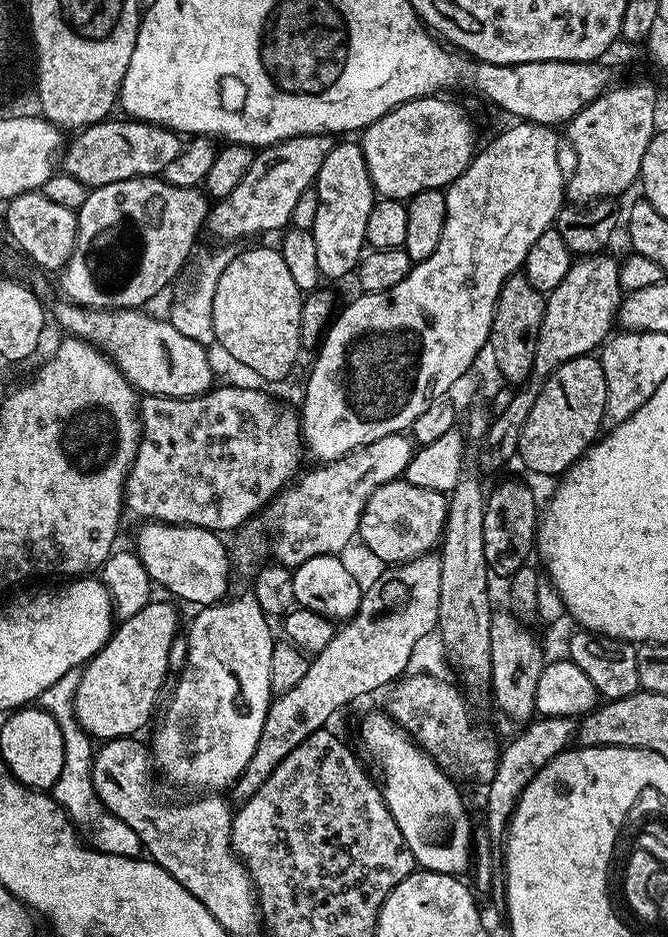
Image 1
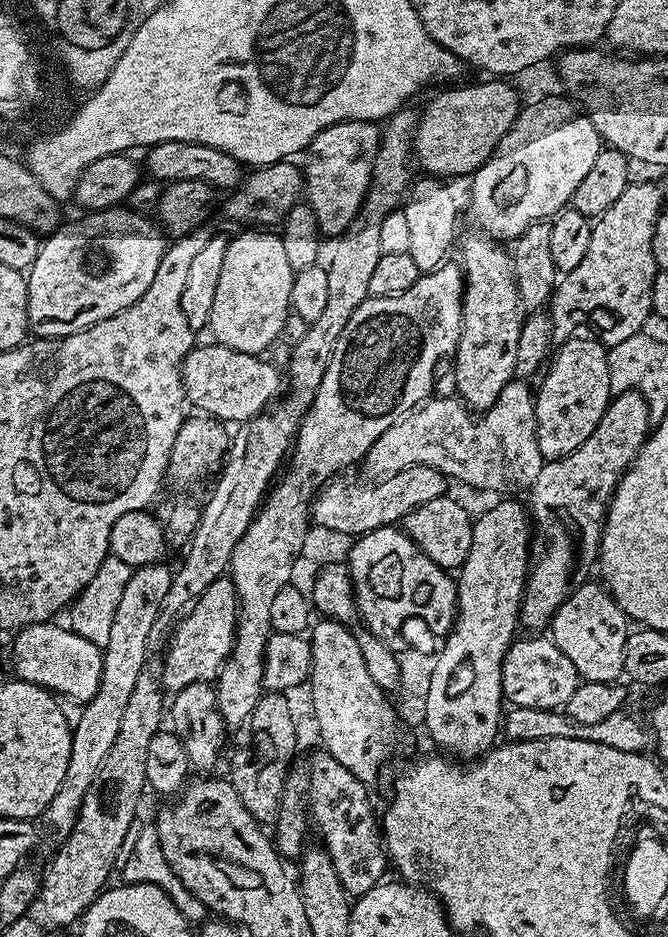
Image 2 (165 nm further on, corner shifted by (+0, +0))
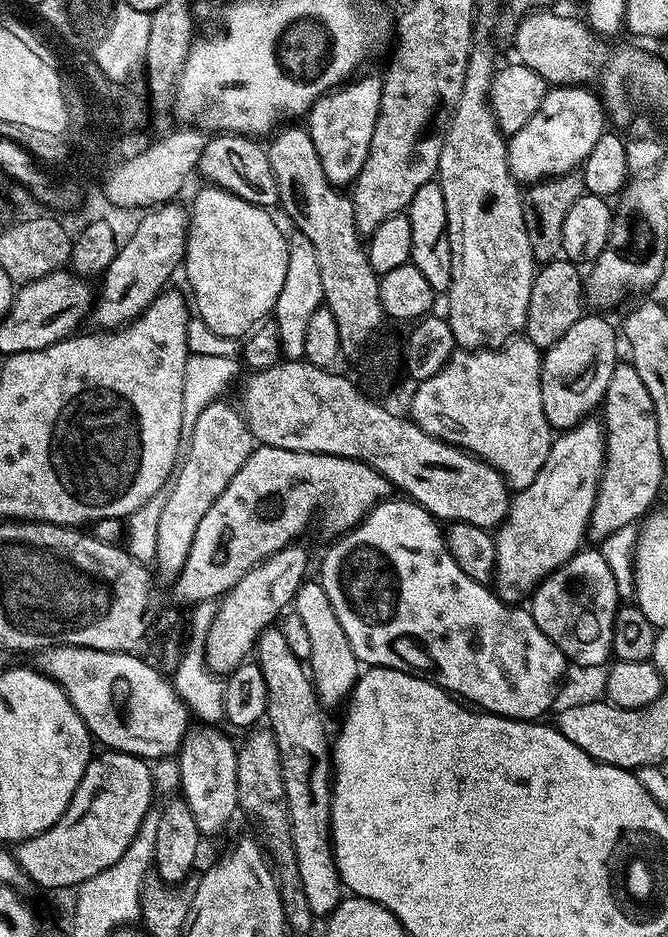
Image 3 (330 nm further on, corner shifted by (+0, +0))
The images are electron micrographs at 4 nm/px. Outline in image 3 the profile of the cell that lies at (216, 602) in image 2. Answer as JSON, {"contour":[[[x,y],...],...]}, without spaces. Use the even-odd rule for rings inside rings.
{"contour":[[[299,543],[290,544],[288,547],[270,554],[270,558],[266,558],[261,564],[251,568],[219,601],[214,614],[214,622],[210,622],[208,637],[204,639],[204,657],[211,672],[227,674],[233,672],[239,664],[245,663],[253,655],[256,639],[281,619],[282,613],[285,611],[283,608],[287,604],[289,607],[295,601],[301,584],[309,575],[308,552],[300,547]]]}

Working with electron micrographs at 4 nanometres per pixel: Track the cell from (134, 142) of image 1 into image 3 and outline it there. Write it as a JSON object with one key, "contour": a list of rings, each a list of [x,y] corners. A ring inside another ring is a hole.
{"contour":[[[235,132],[213,135],[206,142],[198,172],[208,179],[205,181],[209,185],[226,190],[251,204],[257,204],[259,208],[272,210],[279,205],[278,178],[274,178],[268,149],[259,139],[237,136]]]}

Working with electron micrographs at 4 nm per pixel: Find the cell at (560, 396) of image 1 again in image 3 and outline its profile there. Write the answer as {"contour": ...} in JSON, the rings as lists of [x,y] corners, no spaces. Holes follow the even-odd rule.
{"contour":[[[584,314],[580,320],[574,322],[558,342],[546,349],[540,361],[543,409],[546,410],[546,418],[554,430],[567,430],[578,426],[595,413],[592,412],[595,408],[597,411],[603,405],[606,386],[610,386],[610,374],[614,374],[618,363],[615,356],[617,329],[615,327],[612,329],[611,322],[600,317],[603,315],[592,315],[596,316]]]}

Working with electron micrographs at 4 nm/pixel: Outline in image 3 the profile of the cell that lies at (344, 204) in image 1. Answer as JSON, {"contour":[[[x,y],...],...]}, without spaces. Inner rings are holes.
{"contour":[[[379,75],[358,76],[314,100],[312,109],[306,113],[306,127],[314,142],[314,150],[318,150],[318,158],[322,158],[322,170],[326,170],[326,178],[329,182],[337,186],[351,185],[358,178],[366,162],[366,154],[370,150],[370,138],[374,138],[374,126],[380,113],[381,77]]]}

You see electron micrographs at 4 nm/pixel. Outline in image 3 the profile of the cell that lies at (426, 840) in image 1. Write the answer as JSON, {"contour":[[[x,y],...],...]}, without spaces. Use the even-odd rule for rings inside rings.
{"contour":[[[308,578],[301,584],[294,601],[294,614],[302,618],[306,634],[310,637],[310,658],[306,664],[321,705],[343,705],[360,679],[362,665],[354,650],[350,650],[346,630],[342,630],[342,622],[338,622],[338,614],[334,614],[334,606],[330,606],[330,598],[326,598],[326,590],[320,585],[319,579]]]}

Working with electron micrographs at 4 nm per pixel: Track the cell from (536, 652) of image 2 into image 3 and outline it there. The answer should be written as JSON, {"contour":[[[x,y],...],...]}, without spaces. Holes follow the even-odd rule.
{"contour":[[[389,498],[371,508],[368,515],[356,527],[344,533],[333,543],[336,545],[325,554],[324,561],[320,564],[320,573],[318,573],[320,585],[326,590],[326,598],[330,598],[330,606],[334,606],[334,614],[338,614],[338,622],[342,622],[342,630],[346,630],[350,650],[354,650],[357,660],[364,666],[404,668],[406,662],[402,657],[396,656],[395,644],[396,640],[402,639],[403,636],[409,636],[410,639],[417,640],[424,647],[425,654],[432,659],[432,664],[436,667],[435,683],[457,697],[463,698],[469,705],[511,720],[539,721],[541,718],[547,717],[544,715],[549,715],[552,712],[551,703],[554,702],[555,695],[558,694],[560,685],[564,681],[566,661],[562,650],[558,650],[558,646],[554,646],[554,642],[550,642],[550,638],[546,638],[546,634],[542,634],[542,630],[538,630],[538,622],[534,622],[531,611],[527,607],[507,604],[496,595],[488,584],[474,582],[474,578],[470,578],[470,574],[466,574],[462,570],[462,566],[458,566],[458,562],[450,554],[445,533],[436,517],[431,516],[415,500],[396,499]]]}

